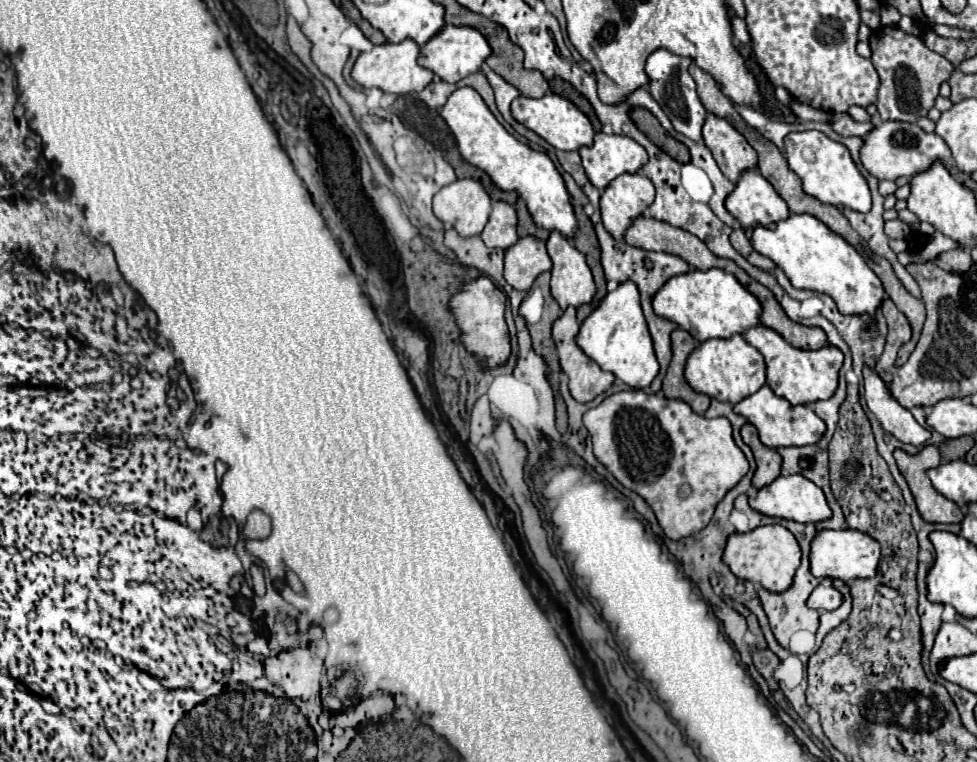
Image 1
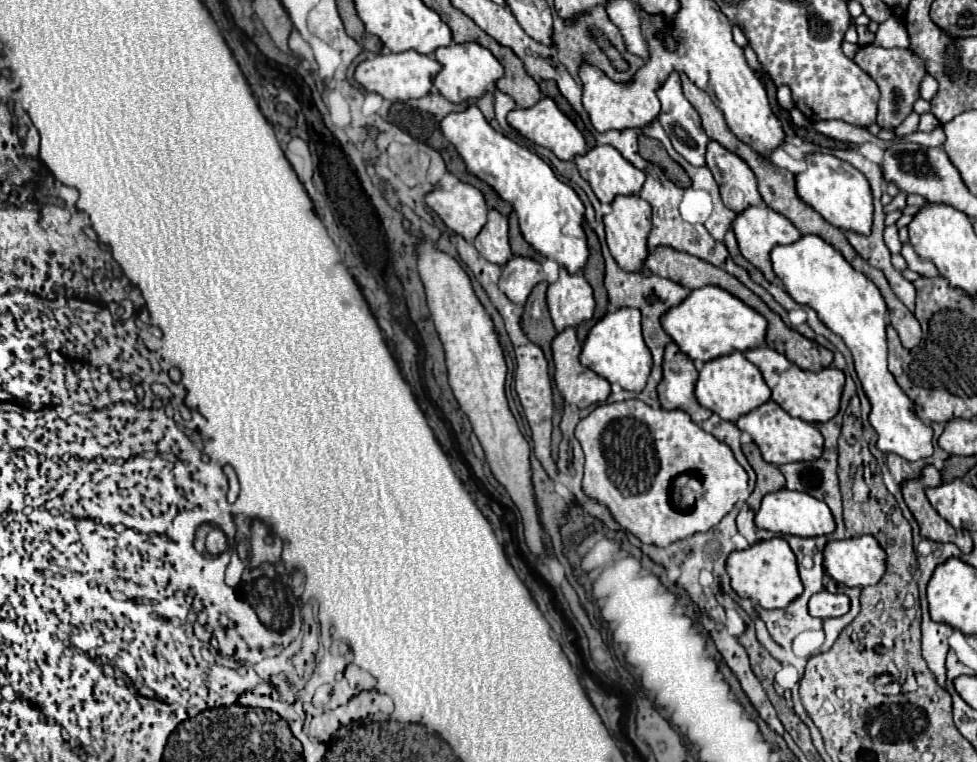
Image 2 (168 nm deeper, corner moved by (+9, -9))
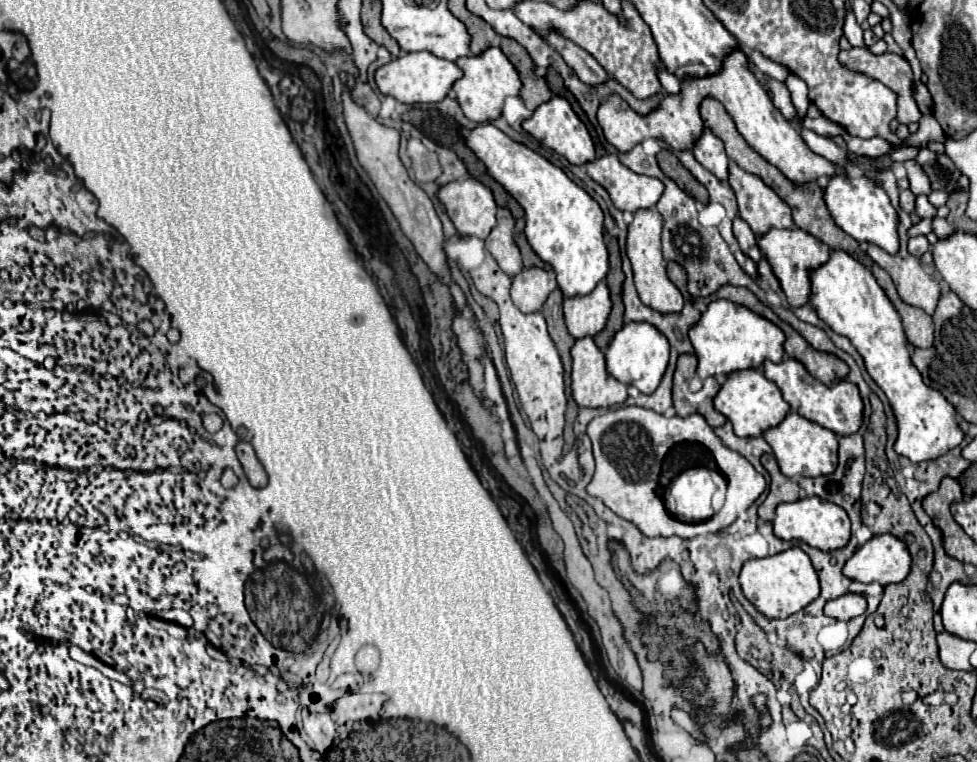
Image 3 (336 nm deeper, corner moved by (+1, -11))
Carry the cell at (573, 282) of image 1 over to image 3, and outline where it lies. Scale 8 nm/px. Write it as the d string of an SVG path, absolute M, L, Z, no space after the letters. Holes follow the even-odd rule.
M599 284L591 296L575 296L571 300L563 300L563 312L567 330L573 338L595 336L605 328L607 316L611 310L607 284Z

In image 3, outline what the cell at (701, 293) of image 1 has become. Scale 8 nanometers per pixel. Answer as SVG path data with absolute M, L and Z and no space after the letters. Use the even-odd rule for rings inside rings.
M713 300L695 326L689 328L689 340L695 348L699 360L697 376L703 380L707 376L727 376L743 368L761 368L765 360L781 362L785 334L767 318L743 308L731 300Z

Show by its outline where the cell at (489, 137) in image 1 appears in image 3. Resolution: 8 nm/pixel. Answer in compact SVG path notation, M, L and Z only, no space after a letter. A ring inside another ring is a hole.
M491 122L467 130L465 144L485 164L487 174L525 210L525 236L537 256L553 266L563 296L571 298L593 292L609 270L607 248L603 242L603 212L599 204L561 168L531 148L511 140Z

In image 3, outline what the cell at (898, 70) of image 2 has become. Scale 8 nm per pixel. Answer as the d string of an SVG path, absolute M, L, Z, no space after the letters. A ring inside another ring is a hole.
M851 48L841 52L839 60L851 70L883 82L897 94L897 120L901 124L919 122L921 112L913 98L913 70L907 58L893 52L875 56L865 48Z

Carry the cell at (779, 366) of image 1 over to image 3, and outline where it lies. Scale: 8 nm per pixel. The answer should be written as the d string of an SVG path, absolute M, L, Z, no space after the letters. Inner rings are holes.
M785 356L781 362L771 362L767 360L763 364L763 374L777 384L777 388L781 390L783 398L789 402L791 410L801 414L803 418L835 432L837 436L845 436L845 434L853 434L859 430L861 426L861 414L863 414L863 402L859 396L859 390L855 384L851 384L849 380L841 380L833 386L825 386L819 380L815 380L801 362L797 362L795 358Z

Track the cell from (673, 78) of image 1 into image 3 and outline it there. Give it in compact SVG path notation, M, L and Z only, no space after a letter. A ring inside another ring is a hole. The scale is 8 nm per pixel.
M703 128L703 136L699 136L699 140L695 140L695 144L691 146L691 154L703 168L707 168L719 180L727 182L729 158L725 154L723 142L709 128Z

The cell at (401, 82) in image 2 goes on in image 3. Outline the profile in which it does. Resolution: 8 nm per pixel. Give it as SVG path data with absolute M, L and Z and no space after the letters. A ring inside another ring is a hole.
M411 52L411 54L399 56L399 58L391 60L389 64L377 68L375 82L381 90L381 94L393 96L395 100L399 100L403 104L417 104L417 102L435 104L447 96L453 82L461 76L463 76L461 68L451 60L437 58L431 52Z

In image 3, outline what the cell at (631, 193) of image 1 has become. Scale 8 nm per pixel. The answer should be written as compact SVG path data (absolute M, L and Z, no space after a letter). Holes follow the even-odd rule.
M655 208L637 210L633 214L633 222L627 226L627 246L625 246L625 250L627 250L627 256L631 260L635 286L637 286L637 292L639 292L643 304L647 304L653 310L659 310L659 312L665 314L665 312L681 310L683 308L683 296L665 274L665 264L667 262L661 256L661 226L663 226L663 218L659 216L659 212Z

